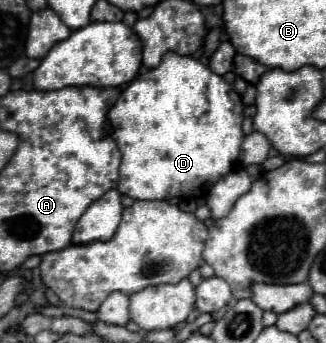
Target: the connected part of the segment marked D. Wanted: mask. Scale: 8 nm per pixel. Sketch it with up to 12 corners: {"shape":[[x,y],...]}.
{"shape":[[165,53],[107,113],[117,191],[202,197],[235,169],[243,103]]}

